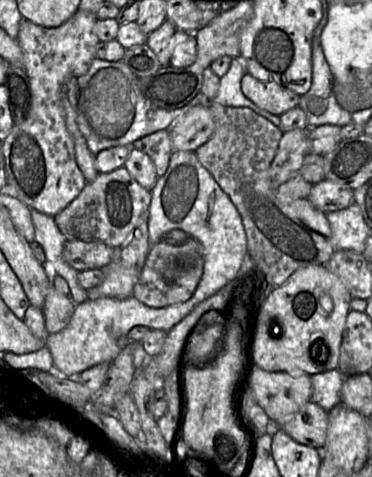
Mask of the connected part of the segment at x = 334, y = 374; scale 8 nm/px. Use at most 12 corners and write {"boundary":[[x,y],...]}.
{"boundary":[[344,375],[310,376],[311,402],[327,412],[341,402]]}

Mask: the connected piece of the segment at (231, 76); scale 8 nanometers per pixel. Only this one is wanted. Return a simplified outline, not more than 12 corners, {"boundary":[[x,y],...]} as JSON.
{"boundary":[[232,58],[211,101],[249,108],[280,128],[281,119],[259,108],[243,94],[243,59]]}

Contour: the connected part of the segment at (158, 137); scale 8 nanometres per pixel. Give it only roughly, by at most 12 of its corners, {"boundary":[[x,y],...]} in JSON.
{"boundary":[[169,130],[134,141],[132,147],[150,157],[158,178],[174,151]]}

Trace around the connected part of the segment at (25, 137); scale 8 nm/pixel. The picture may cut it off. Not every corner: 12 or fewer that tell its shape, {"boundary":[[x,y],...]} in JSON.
{"boundary":[[96,14],[16,38],[27,118],[2,139],[7,193],[54,217],[84,189],[64,84],[96,57]]}

